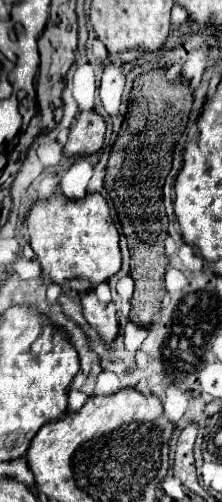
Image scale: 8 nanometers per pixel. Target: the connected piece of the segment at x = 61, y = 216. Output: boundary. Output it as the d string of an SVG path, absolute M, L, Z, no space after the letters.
M100 193L72 201L64 195L52 195L46 205L32 205L28 215L30 245L52 283L84 293L108 281L120 271L118 229L110 217L110 207Z

